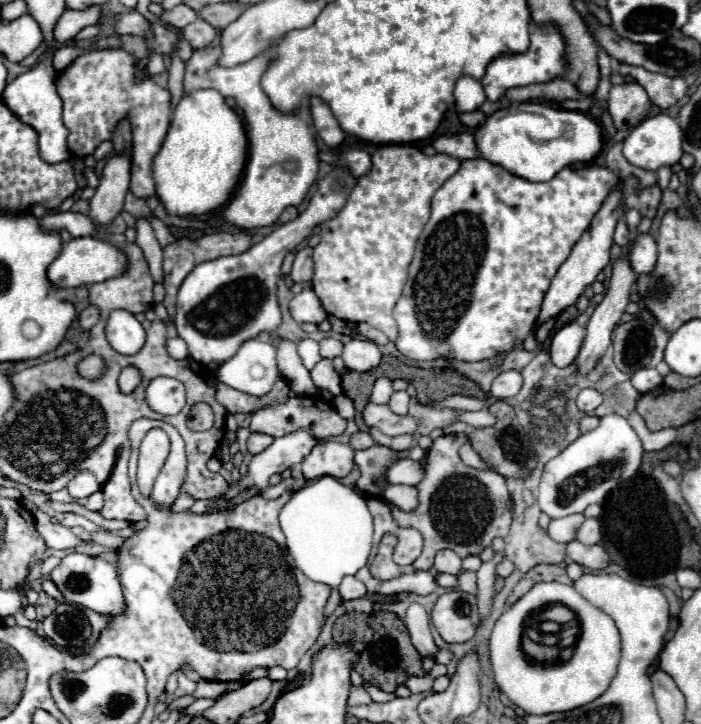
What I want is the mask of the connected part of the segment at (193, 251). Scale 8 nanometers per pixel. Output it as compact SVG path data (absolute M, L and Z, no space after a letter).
M246 232L208 234L196 242L178 240L164 248L164 284L180 284L184 274L190 274L194 266L220 256L242 254L250 246L250 234Z

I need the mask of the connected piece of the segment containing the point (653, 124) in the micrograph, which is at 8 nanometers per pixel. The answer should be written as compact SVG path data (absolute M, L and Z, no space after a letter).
M656 114L640 122L624 140L624 156L644 170L674 166L682 156L682 132L674 118Z

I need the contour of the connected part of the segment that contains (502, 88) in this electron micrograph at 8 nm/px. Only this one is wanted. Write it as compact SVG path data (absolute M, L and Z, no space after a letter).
M534 22L530 24L530 50L524 54L512 54L512 56L498 56L496 60L490 62L484 78L480 80L486 92L486 98L490 102L500 100L508 88L514 86L526 86L534 82L544 82L544 80L554 80L556 76L564 76L564 42L560 34L552 28L538 28Z

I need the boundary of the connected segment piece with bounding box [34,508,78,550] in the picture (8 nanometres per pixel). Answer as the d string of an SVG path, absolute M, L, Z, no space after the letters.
M34 508L34 518L36 518L36 528L42 534L48 548L60 550L60 548L74 548L78 544L78 538L70 532L70 528L62 524L52 524L50 516L44 510Z

